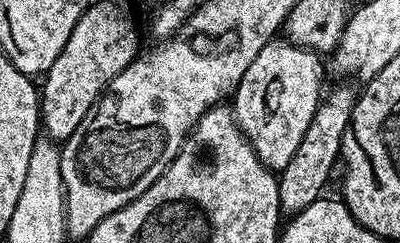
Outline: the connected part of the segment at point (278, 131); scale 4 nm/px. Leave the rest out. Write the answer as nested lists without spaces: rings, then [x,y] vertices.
[[[273,39],[264,45],[254,55],[254,63],[246,67],[230,108],[245,139],[267,169],[284,169],[294,151],[298,151],[298,143],[302,143],[302,135],[306,135],[306,127],[310,127],[310,119],[314,119],[314,111],[322,100],[320,84],[324,81],[324,71],[326,65],[321,54],[291,45],[287,39]]]

